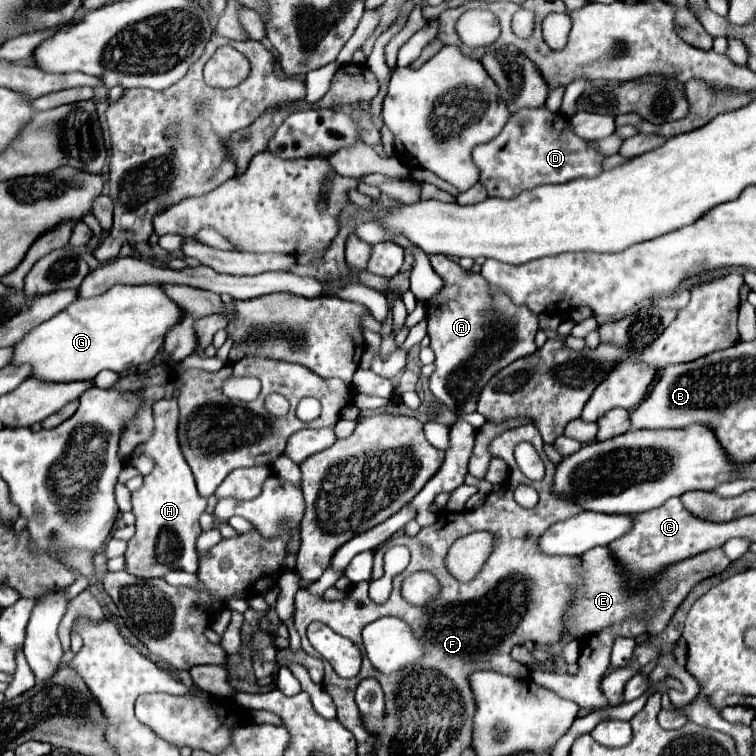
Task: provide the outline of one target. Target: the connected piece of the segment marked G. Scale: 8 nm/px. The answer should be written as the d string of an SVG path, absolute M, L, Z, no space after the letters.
M114 285L108 293L90 299L76 299L62 313L52 317L50 321L38 325L14 347L14 357L10 363L14 365L32 365L32 375L44 381L84 381L94 379L100 371L110 369L116 373L128 371L130 367L140 367L150 363L160 347L164 345L164 337L172 325L182 317L180 305L176 305L160 285Z

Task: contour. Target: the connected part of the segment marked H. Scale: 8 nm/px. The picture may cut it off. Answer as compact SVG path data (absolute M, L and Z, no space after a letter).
M174 399L154 403L156 431L144 445L144 453L152 455L156 467L144 477L142 489L132 493L132 511L136 515L136 535L128 541L126 571L148 579L162 577L168 571L198 571L196 539L202 533L200 515L206 509L206 499L198 495L194 475L180 453L178 443L178 405Z

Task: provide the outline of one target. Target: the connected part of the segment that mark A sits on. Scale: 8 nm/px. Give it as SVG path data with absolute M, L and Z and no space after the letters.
M432 255L434 271L444 279L444 289L428 303L428 337L436 355L436 371L430 377L430 391L454 413L476 411L482 387L500 369L516 359L528 357L534 349L538 317L528 307L516 307L506 295L488 295L482 275L470 275L444 255Z

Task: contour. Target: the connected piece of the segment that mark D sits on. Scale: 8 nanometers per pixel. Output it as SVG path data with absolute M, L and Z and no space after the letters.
M544 107L536 109L520 109L516 111L506 127L500 131L500 135L484 145L478 145L472 151L472 159L476 167L480 169L480 183L486 187L488 197L500 197L500 199L512 199L518 197L526 189L534 189L538 185L546 183L568 183L572 179L580 177L596 177L602 171L602 161L606 159L604 153L596 153L596 145L590 141L582 141L572 133L568 119L562 113L552 113Z

